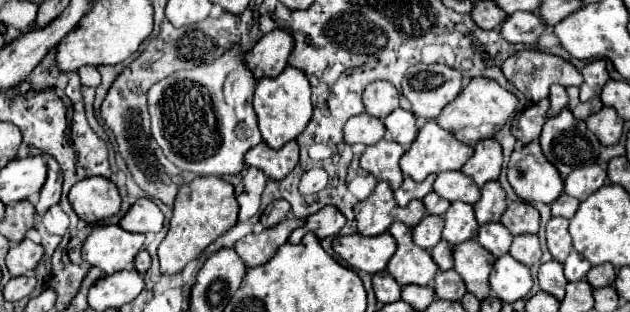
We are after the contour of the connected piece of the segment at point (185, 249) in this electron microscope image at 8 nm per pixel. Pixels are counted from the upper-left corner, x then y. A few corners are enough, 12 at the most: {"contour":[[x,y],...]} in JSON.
{"contour":[[194,178],[158,246],[178,274],[238,222],[232,184]]}

